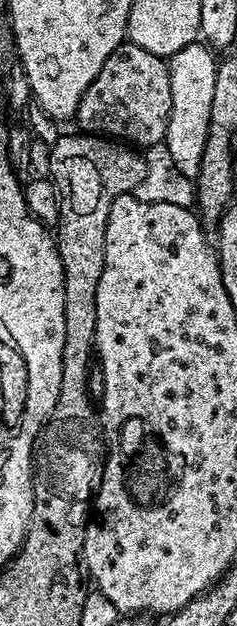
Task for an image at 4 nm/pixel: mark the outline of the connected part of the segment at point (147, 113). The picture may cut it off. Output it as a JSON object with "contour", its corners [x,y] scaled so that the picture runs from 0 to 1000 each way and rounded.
{"contour":[[[523,69],[443,94],[409,126],[376,133],[312,192],[333,193],[354,214],[481,222],[553,235],[616,235],[692,224],[726,165],[709,99],[612,81],[612,75]]]}

